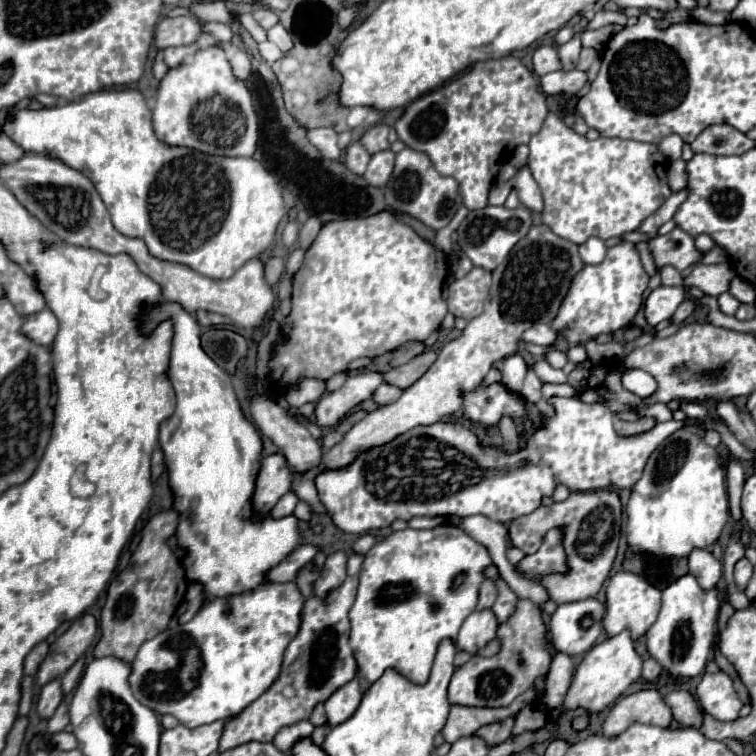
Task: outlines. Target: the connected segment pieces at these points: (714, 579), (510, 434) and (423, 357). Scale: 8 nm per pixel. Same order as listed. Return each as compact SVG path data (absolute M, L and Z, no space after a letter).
M693 550L689 554L689 574L697 578L703 590L711 590L721 580L721 562L707 550Z
M511 418L501 420L499 432L501 432L501 438L503 438L503 448L507 452L519 452L519 434L517 434L517 426Z
M425 350L423 354L415 356L415 358L409 360L407 364L389 370L389 372L385 374L385 382L393 384L393 386L397 386L397 388L401 388L401 390L405 390L405 388L409 388L413 382L417 382L417 380L429 370L429 366L435 362L435 358L437 358L437 354L435 354L433 350Z

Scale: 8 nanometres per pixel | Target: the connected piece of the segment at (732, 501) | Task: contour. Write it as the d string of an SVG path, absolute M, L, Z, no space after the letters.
M729 460L727 464L727 490L729 490L729 508L731 516L735 520L741 520L741 492L743 492L743 482L745 474L743 468L739 466L737 460Z

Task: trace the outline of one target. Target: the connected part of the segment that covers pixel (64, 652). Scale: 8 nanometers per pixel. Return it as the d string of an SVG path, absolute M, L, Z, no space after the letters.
M83 614L77 620L73 620L71 628L57 638L55 644L51 644L51 650L41 664L37 672L37 684L47 684L55 678L61 678L79 656L85 654L85 650L91 646L97 634L97 620L91 614Z

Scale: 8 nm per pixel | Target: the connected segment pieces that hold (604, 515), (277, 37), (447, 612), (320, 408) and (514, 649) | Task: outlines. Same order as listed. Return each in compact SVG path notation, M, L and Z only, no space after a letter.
M591 490L591 492L571 492L567 500L553 502L549 506L539 506L535 512L527 516L519 516L509 526L509 540L513 546L521 548L525 554L537 552L541 538L553 526L565 528L565 552L569 558L569 574L551 574L543 578L541 584L547 588L549 598L557 604L577 602L595 596L605 578L611 572L617 544L619 544L619 530L621 530L621 500L619 494L613 490Z
M275 24L275 26L267 32L267 36L269 36L271 42L275 42L275 44L279 46L279 50L281 50L283 54L287 54L287 52L293 48L293 38L291 38L291 34L283 28L283 24Z
M441 524L431 530L405 528L391 532L379 544L375 544L363 560L359 576L359 592L353 608L349 610L351 620L351 650L359 668L361 692L375 684L385 670L393 668L397 674L405 676L413 684L425 684L437 654L441 640L449 638L457 642L457 632L461 622L475 610L479 598L479 586L485 580L485 566L491 564L485 546L469 538L461 528L451 524Z
M363 372L357 376L349 376L339 390L321 396L315 410L317 424L333 428L351 408L371 398L381 382L383 382L381 372Z
M519 598L515 612L497 628L501 650L491 658L473 656L467 664L459 666L449 682L449 702L461 706L509 706L519 694L531 688L537 678L547 676L553 656L547 650L545 636L547 628L541 618L541 608L531 600Z

